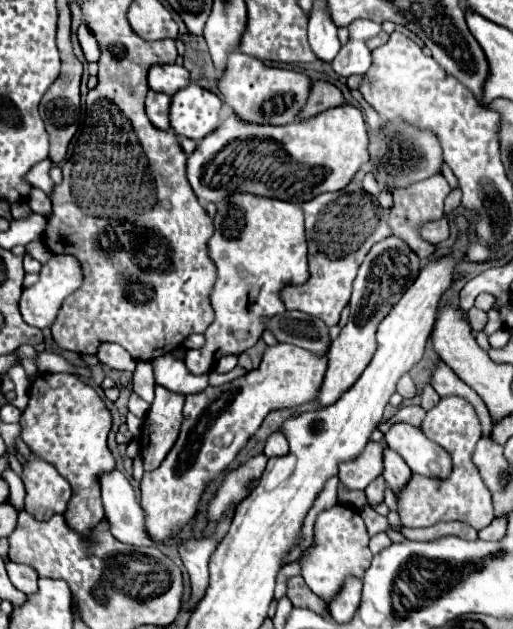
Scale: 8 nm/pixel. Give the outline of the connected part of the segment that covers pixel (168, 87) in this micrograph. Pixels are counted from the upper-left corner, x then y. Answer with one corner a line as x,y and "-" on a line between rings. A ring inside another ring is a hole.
156,64
148,72
148,86
154,92
164,92
168,96
176,94
178,90
190,84
190,72
178,64

